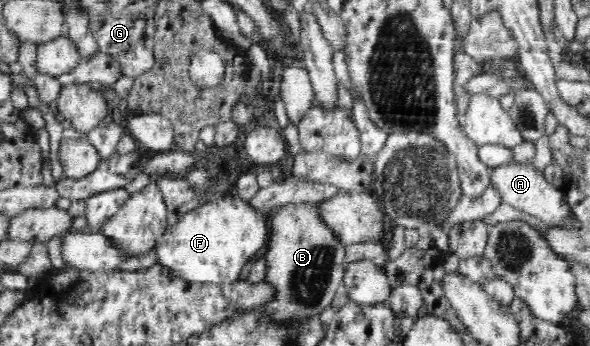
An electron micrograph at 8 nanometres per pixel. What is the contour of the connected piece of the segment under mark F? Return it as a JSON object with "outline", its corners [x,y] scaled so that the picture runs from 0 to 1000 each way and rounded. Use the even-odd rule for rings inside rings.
{"outline":[[[405,564],[381,566],[373,575],[342,584],[334,601],[315,613],[297,650],[283,656],[263,694],[263,740],[269,766],[286,777],[286,801],[310,806],[322,818],[366,821],[393,818],[403,809],[412,769],[453,705],[456,659],[451,618],[432,610],[422,584],[405,575]]]}

